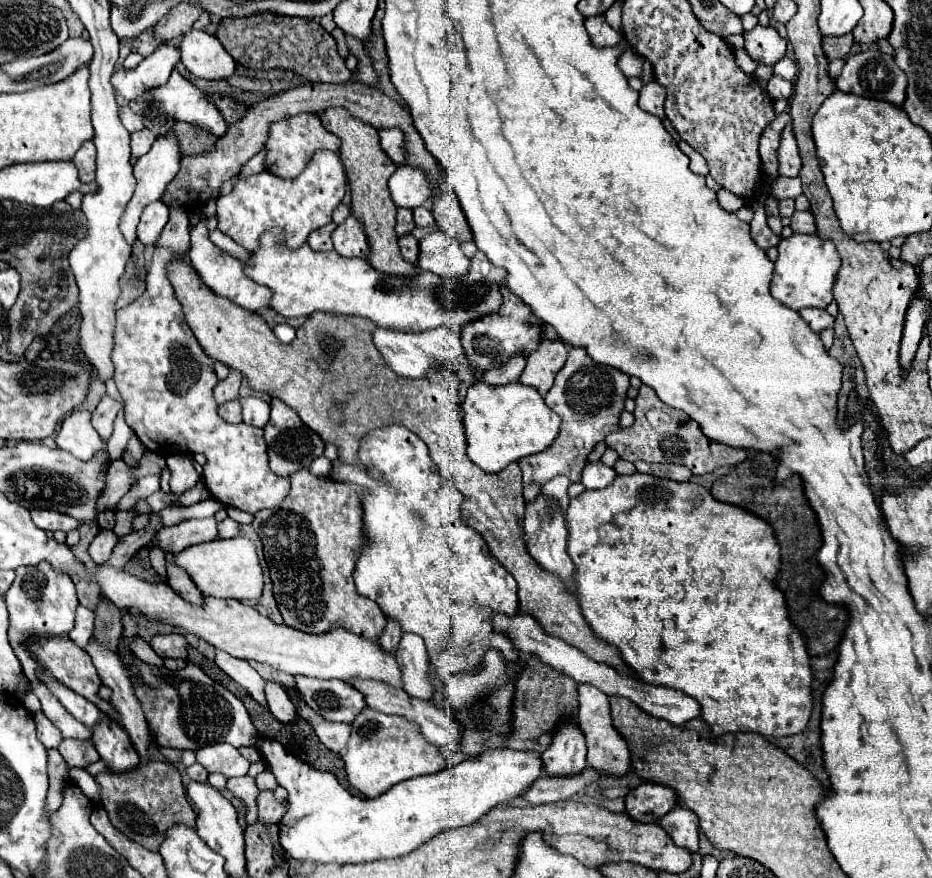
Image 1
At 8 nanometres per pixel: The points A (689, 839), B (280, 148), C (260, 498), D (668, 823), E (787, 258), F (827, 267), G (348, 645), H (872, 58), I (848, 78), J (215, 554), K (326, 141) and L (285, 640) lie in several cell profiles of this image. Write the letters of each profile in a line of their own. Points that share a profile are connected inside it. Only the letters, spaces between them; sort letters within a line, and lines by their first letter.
A D
B K
C
E F
G L
H I
J

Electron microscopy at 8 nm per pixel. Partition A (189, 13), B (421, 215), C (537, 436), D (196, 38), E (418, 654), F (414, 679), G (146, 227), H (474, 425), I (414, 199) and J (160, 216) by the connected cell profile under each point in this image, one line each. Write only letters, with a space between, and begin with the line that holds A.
A
B
C H
D
E F
G J
I

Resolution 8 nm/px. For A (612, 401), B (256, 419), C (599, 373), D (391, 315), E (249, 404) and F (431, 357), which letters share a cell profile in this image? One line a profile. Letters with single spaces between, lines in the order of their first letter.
A C
B E
D
F

